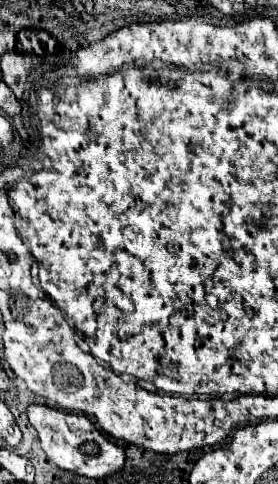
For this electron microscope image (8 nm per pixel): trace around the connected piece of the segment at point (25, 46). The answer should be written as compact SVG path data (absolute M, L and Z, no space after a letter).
M22 30L16 34L18 52L34 52L38 56L52 54L56 50L56 40L48 36L44 30Z

